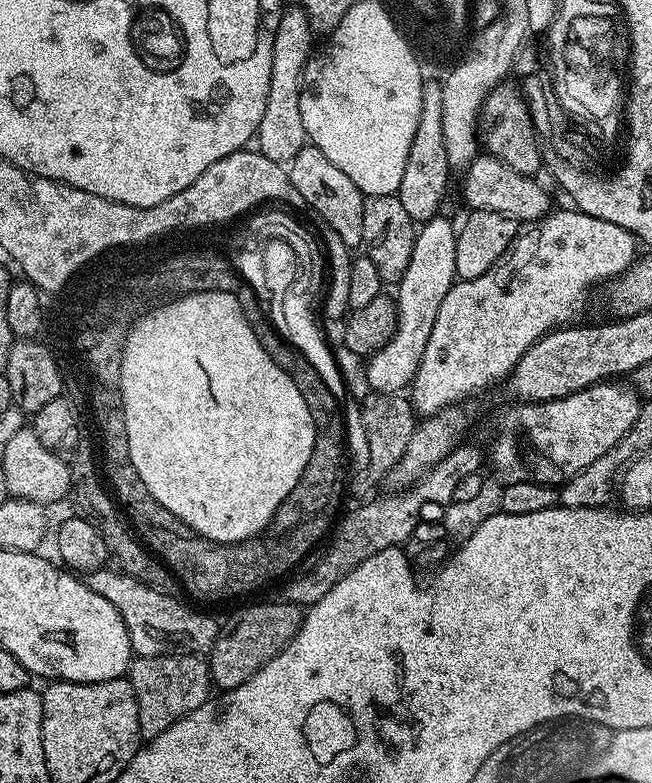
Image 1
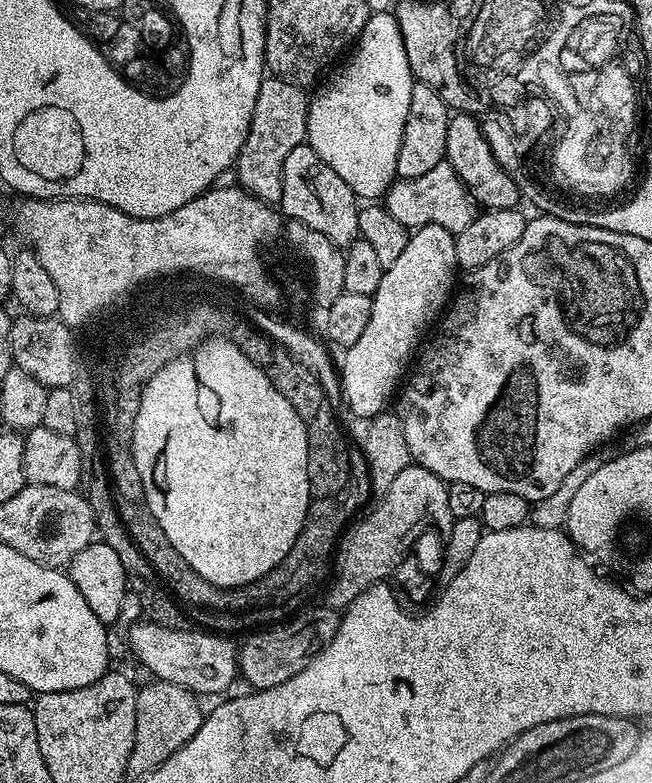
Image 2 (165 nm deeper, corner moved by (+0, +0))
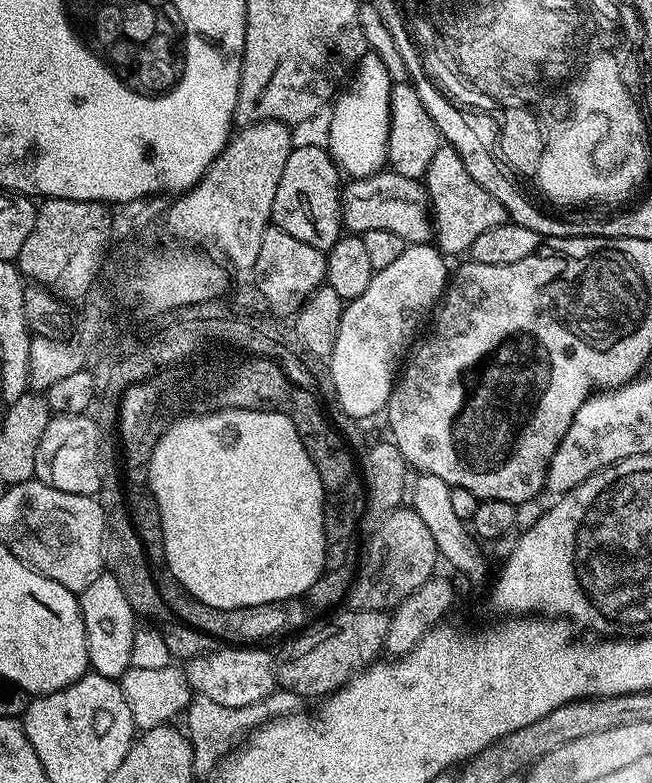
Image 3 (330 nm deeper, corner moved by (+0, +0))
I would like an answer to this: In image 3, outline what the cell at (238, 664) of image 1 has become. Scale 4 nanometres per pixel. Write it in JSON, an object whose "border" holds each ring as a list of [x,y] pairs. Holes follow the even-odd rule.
{"border":[[[341,610],[325,615],[322,622],[297,631],[295,635],[280,648],[280,656],[275,657],[276,682],[281,689],[292,691],[301,698],[307,696],[327,697],[338,691],[341,686],[348,683],[357,672],[368,667],[384,652],[384,639],[388,629],[388,612],[375,612],[374,610]]]}

